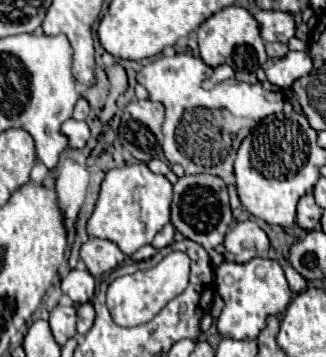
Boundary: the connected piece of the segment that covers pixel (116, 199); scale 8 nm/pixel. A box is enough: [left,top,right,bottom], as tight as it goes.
[87,162,173,256]

